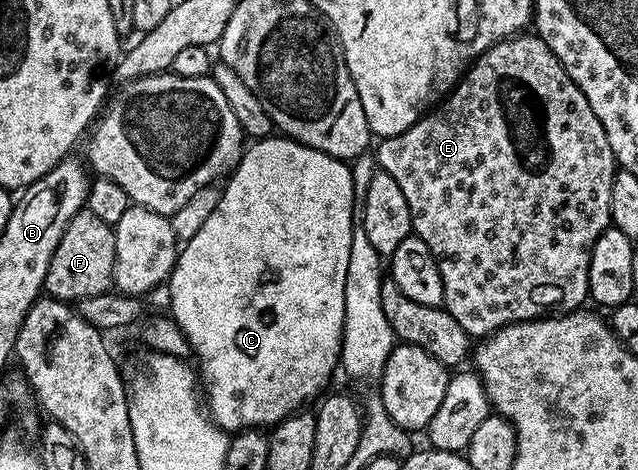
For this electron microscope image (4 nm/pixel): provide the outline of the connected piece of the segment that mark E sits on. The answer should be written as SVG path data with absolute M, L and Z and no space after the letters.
M523 31L496 42L474 60L445 100L423 113L419 121L408 127L408 131L381 138L377 145L377 168L392 175L400 191L404 191L404 199L408 199L413 236L420 238L436 259L444 287L442 305L450 312L452 319L456 319L456 323L464 327L470 338L485 339L506 325L515 325L518 321L537 321L539 317L547 315L572 313L581 310L585 306L582 304L587 304L590 291L588 267L592 259L592 247L604 230L612 225L610 208L616 162L608 143L608 135L600 119L596 119L596 111L592 111L584 91L576 87L560 59L556 59L548 43L544 43L541 37L533 32Z

